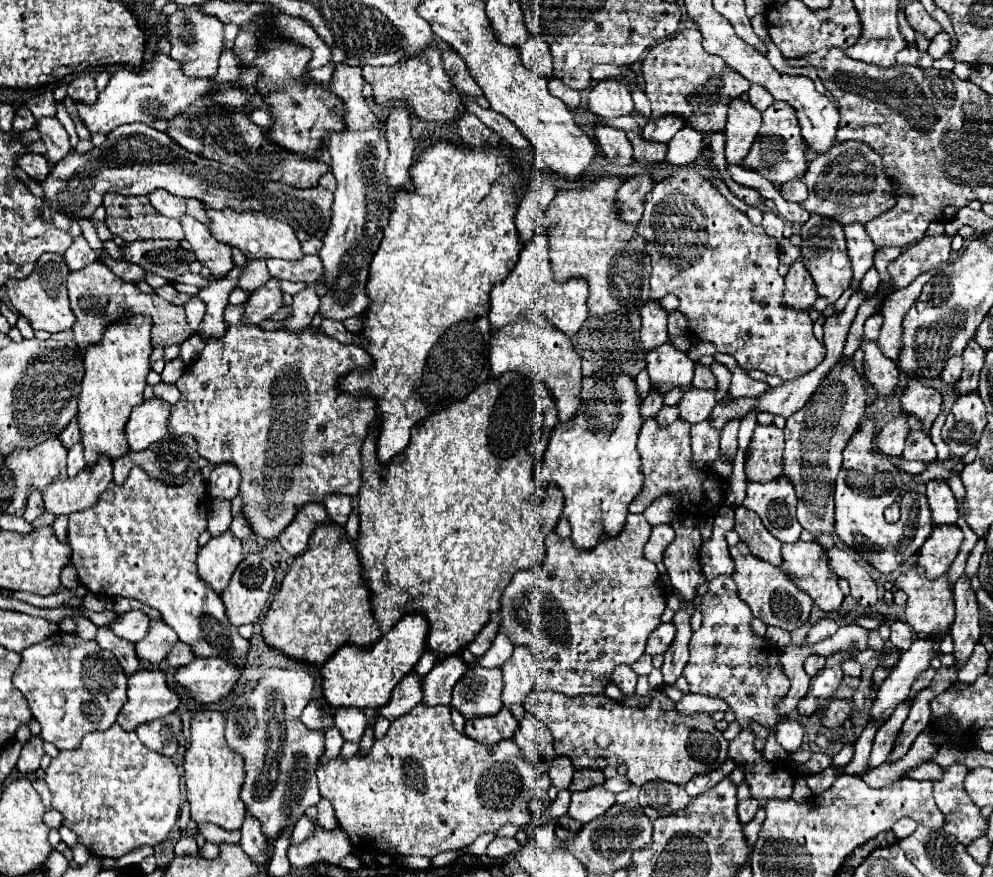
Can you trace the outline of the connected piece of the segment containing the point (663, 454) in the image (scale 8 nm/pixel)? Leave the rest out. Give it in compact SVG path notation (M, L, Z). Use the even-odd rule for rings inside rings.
M648 418L638 436L638 452L640 452L640 472L644 474L644 486L636 500L630 504L632 514L642 514L650 502L662 494L672 494L680 500L680 508L686 512L694 512L696 516L706 516L716 506L724 502L724 482L710 474L698 472L690 464L690 424L684 420L676 420L674 424L660 428L656 418Z

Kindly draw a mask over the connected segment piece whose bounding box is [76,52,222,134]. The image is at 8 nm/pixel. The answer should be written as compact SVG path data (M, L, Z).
M156 54L152 62L140 72L140 70L120 70L116 72L106 90L100 92L96 104L76 104L84 124L90 128L90 132L104 132L108 134L112 128L132 122L142 122L152 126L156 118L170 120L176 116L176 112L184 112L192 102L202 98L210 92L210 88L222 88L214 80L196 80L188 78L180 72L180 66L176 66L176 60L172 60L166 54Z

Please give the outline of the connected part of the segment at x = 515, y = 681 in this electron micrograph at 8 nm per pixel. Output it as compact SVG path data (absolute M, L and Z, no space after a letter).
M514 648L512 658L502 666L504 708L524 702L524 696L534 688L536 672L540 672L540 668L536 668L536 660L532 660L532 652L528 652L528 648Z

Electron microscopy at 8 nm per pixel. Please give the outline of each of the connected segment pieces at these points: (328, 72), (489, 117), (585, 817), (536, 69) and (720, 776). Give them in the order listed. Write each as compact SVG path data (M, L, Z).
M326 64L324 68L318 68L318 70L312 70L312 78L316 78L320 84L328 84L330 80L332 80L332 76L334 76L334 72L336 72L336 64Z
M464 102L464 108L466 108L466 112L474 114L478 120L482 120L488 128L492 128L494 132L498 132L512 146L516 146L516 148L528 148L528 142L524 140L522 132L506 116L496 114L494 110L484 110L476 102Z
M602 786L590 788L588 792L574 792L568 808L568 816L578 820L580 824L588 824L594 818L602 816L614 804L614 794L604 790Z
M528 36L528 42L520 48L520 60L526 68L532 70L534 76L542 76L546 80L552 76L552 56L544 40L536 40L536 36Z
M726 760L716 772L708 772L708 776L696 776L696 780L692 780L692 784L686 784L688 796L700 796L702 792L714 788L720 780L724 780L724 776L730 776L732 770L734 770L732 760Z

